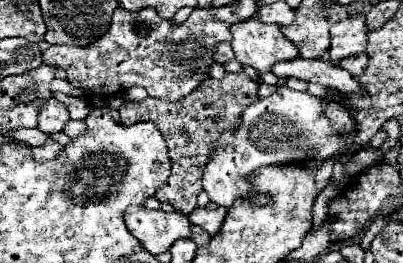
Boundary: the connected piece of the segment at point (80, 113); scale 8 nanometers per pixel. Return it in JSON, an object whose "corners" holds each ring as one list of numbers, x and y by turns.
{"corners":[[53,93,53,97,61,103,65,103,65,107,71,113,71,119,85,119,91,111,91,103,87,99,75,99,75,97,69,97,63,93]]}

